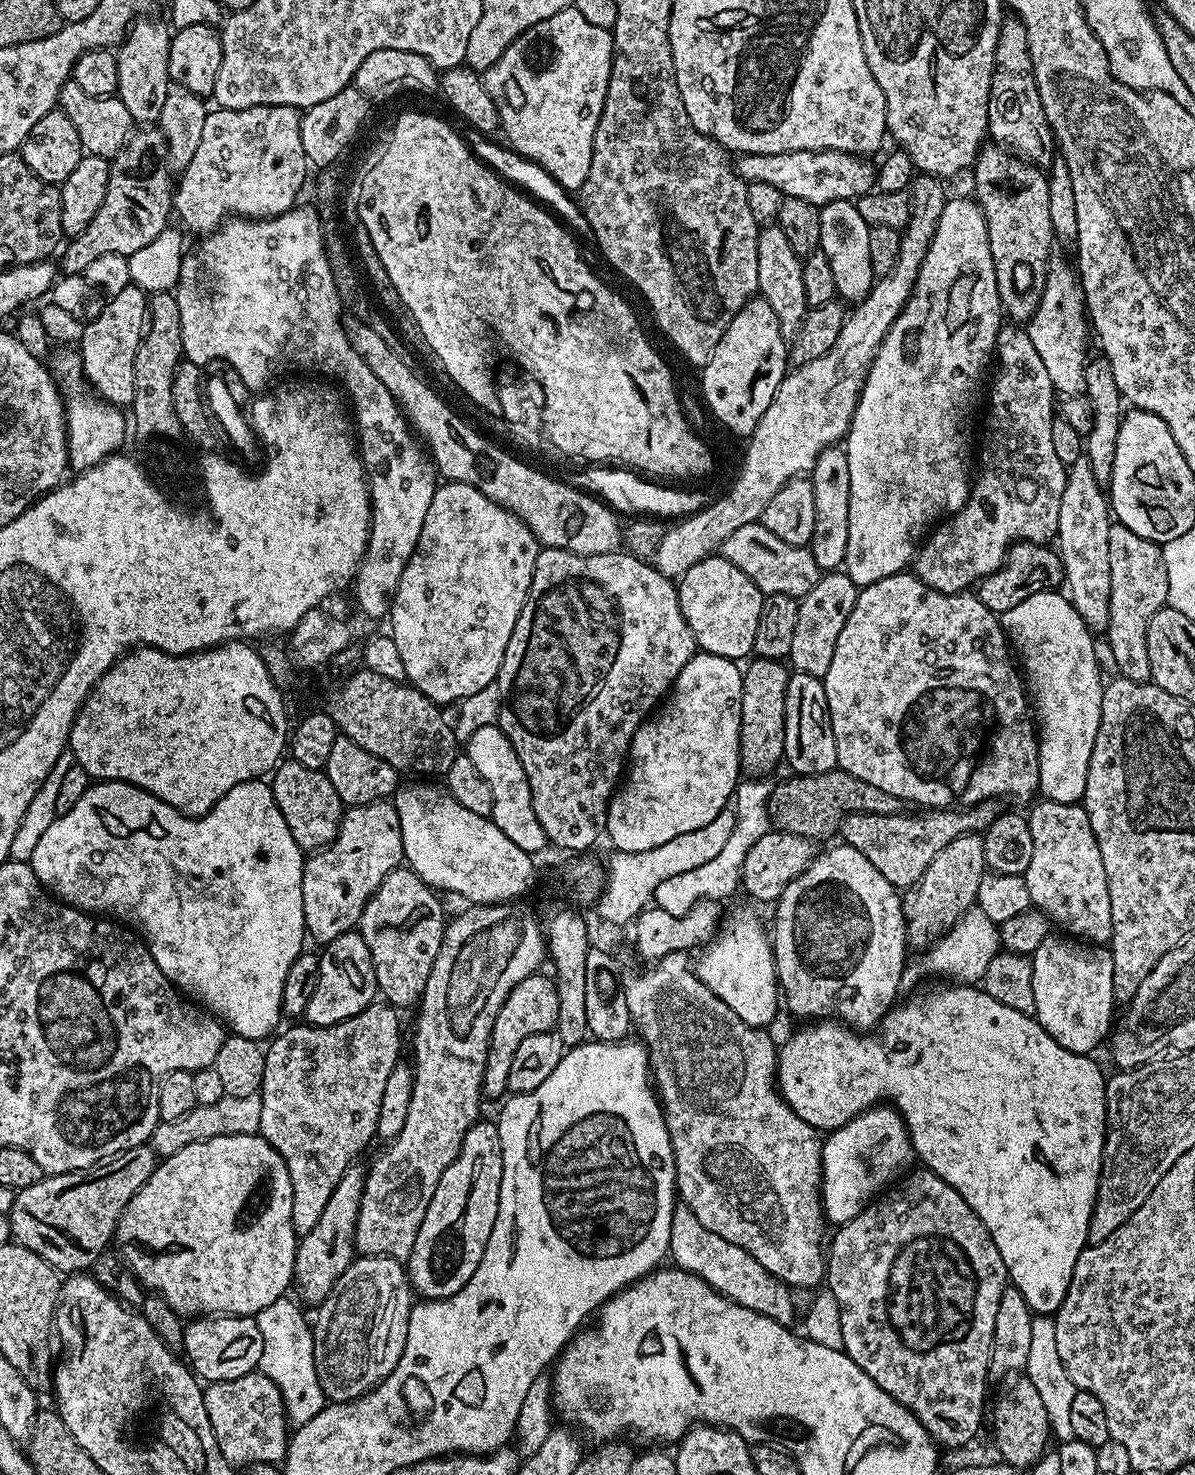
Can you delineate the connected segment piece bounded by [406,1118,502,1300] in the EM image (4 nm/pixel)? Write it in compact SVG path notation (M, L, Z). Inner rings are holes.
M481 1118L468 1127L460 1155L446 1166L442 1178L438 1178L438 1190L434 1190L418 1238L414 1238L414 1250L406 1262L406 1271L417 1297L445 1300L470 1282L474 1270L478 1270L478 1262L482 1262L486 1242L490 1242L490 1230L494 1230L501 1182L500 1126Z

